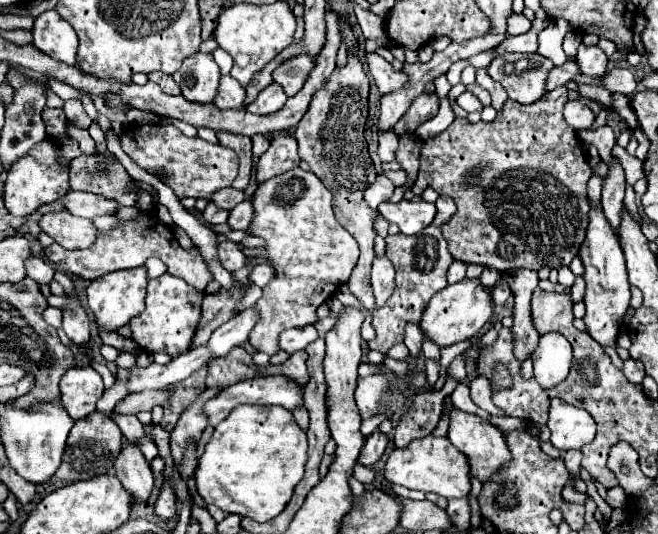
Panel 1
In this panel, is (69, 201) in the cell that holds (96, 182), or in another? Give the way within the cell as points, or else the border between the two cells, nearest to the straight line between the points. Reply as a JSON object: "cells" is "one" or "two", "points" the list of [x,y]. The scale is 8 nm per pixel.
{"cells":"two","points":[[70,190],[96,193],[100,196],[107,197],[107,199],[112,199],[116,202],[119,202],[120,206]]}

